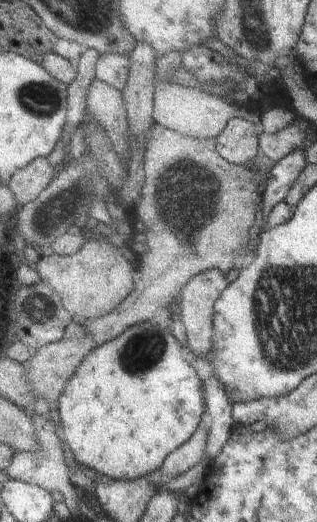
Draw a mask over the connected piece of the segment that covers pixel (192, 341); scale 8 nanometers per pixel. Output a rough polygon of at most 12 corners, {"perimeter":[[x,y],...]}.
{"perimeter":[[215,268],[182,291],[188,352],[214,348],[215,305],[230,283]]}

